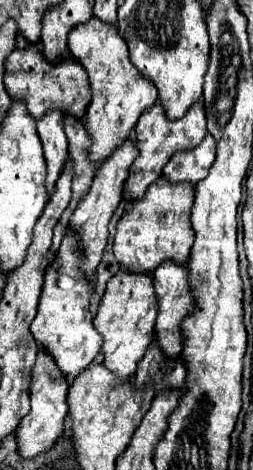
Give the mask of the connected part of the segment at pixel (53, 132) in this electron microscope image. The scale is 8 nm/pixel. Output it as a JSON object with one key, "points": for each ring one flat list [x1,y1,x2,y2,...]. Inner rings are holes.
{"points":[[50,110,48,116,38,122,38,136,42,140,46,158,46,190,50,198,68,158,68,142,64,138,64,116,58,110]]}

